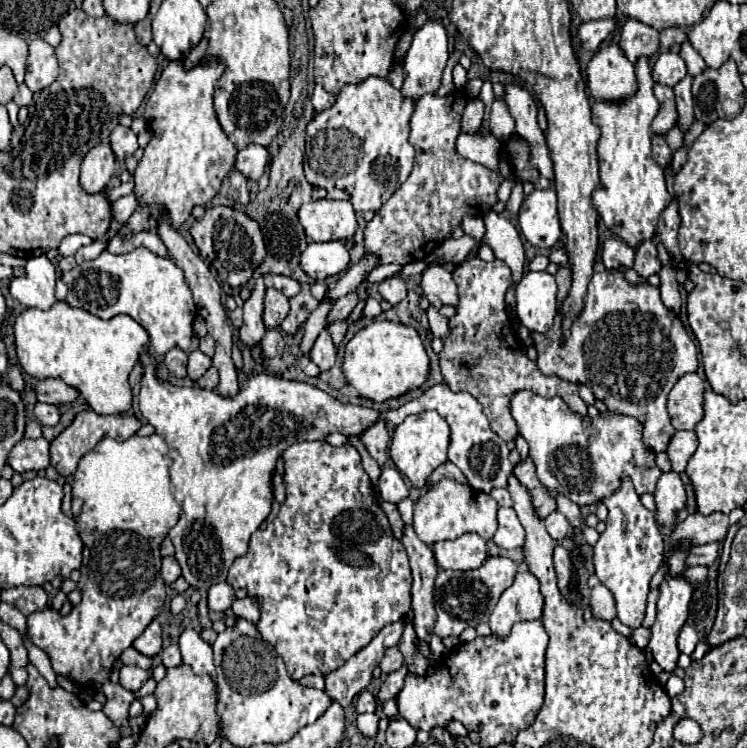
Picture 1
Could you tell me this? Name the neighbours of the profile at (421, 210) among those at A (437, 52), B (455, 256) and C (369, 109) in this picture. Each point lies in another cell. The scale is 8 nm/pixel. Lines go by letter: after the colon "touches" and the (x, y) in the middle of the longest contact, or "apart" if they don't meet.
A: touches (425, 93)
B: touches (439, 245)
C: touches (413, 158)

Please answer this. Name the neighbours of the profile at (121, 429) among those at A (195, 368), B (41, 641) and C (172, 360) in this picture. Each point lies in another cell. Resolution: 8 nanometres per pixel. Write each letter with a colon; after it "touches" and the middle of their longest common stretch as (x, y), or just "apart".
A: apart
B: touches (97, 444)
C: apart

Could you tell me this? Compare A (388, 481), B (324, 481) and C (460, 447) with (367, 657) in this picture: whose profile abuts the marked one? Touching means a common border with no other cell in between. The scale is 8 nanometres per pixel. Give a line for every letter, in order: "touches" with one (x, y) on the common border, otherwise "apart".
A: apart
B: touches (366, 645)
C: apart

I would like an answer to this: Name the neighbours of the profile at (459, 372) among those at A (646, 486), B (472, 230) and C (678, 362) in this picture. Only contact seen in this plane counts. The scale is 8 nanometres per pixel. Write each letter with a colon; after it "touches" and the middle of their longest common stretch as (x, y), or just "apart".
A: touches (542, 396)
B: apart
C: touches (554, 376)

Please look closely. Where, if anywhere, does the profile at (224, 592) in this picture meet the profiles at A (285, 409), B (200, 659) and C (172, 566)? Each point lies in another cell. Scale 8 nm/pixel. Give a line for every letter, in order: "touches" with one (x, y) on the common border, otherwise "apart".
A: touches (216, 583)
B: apart
C: apart

